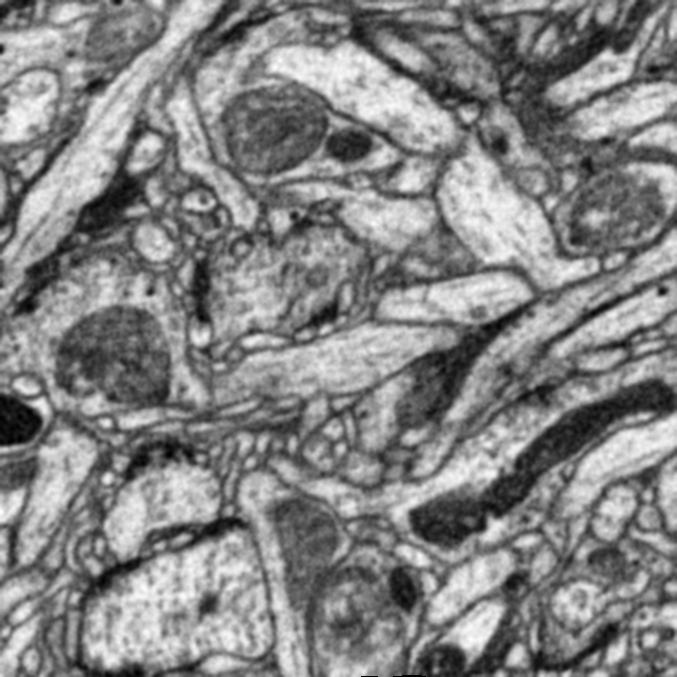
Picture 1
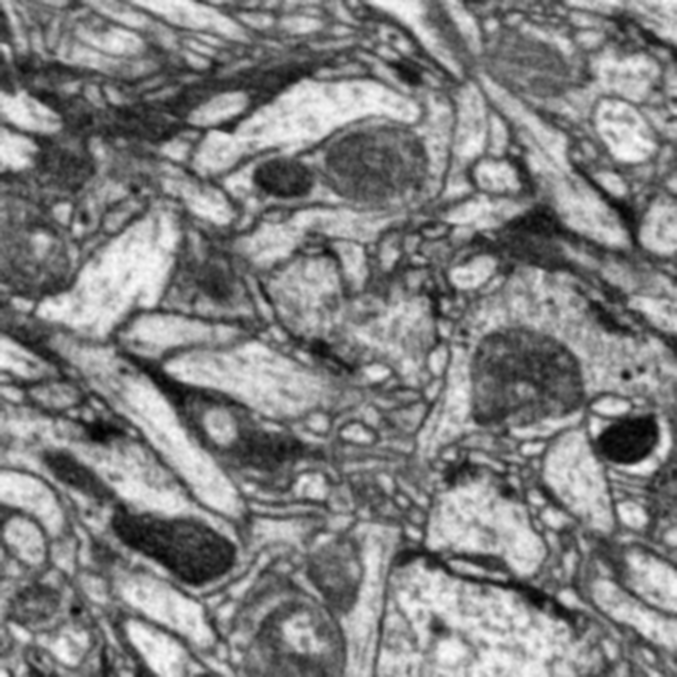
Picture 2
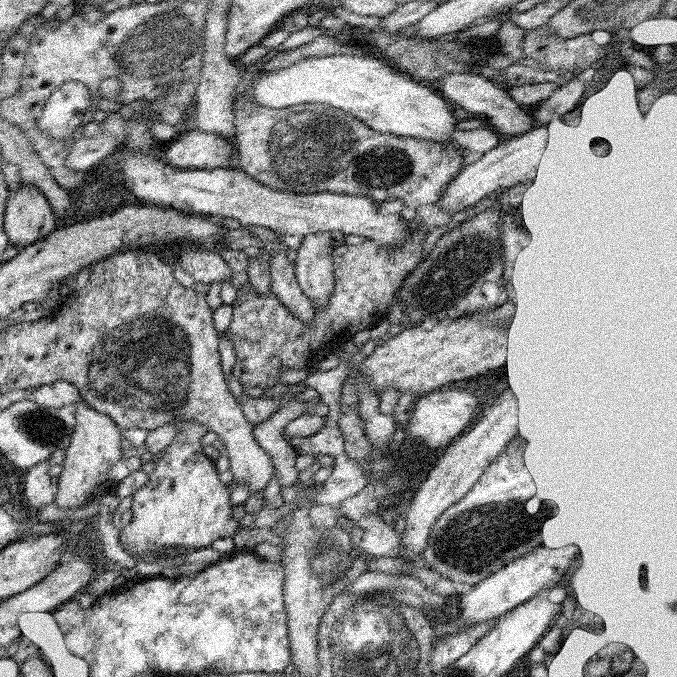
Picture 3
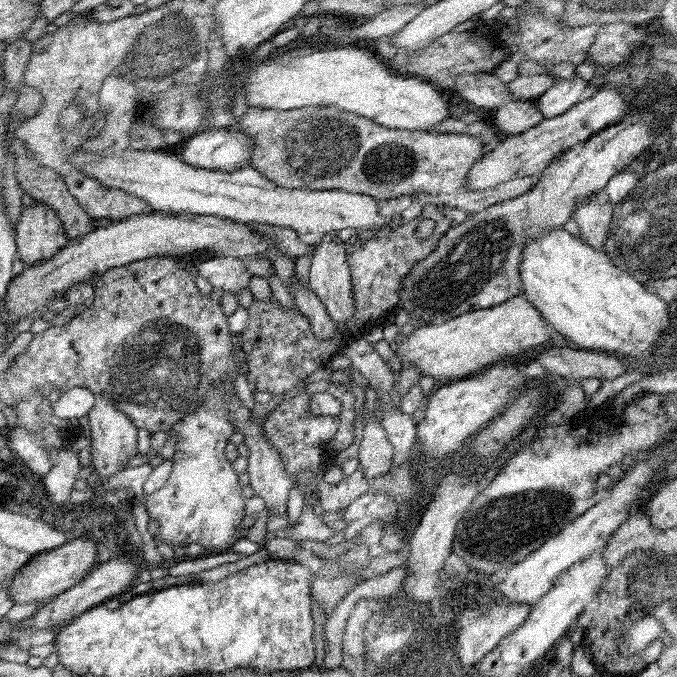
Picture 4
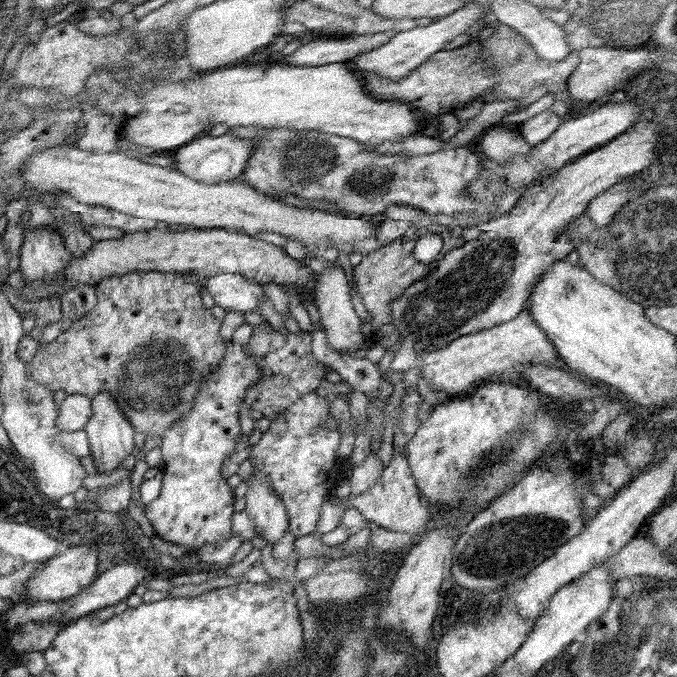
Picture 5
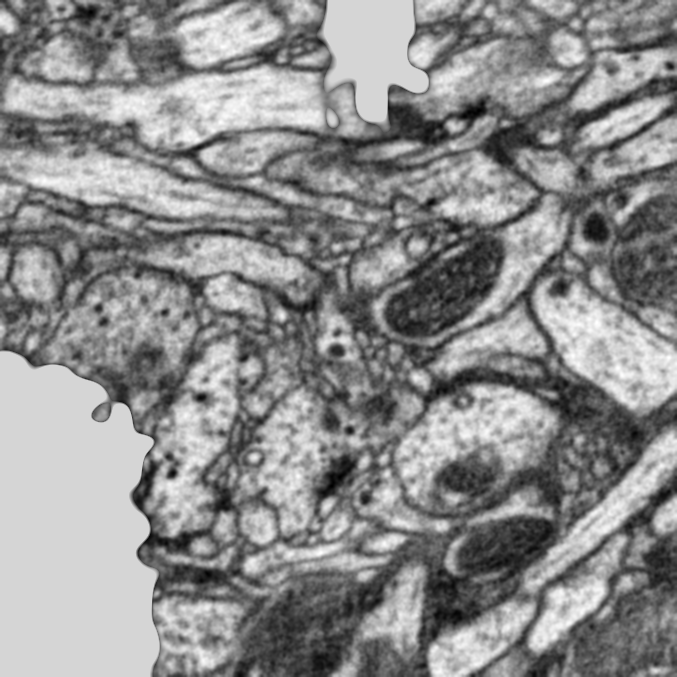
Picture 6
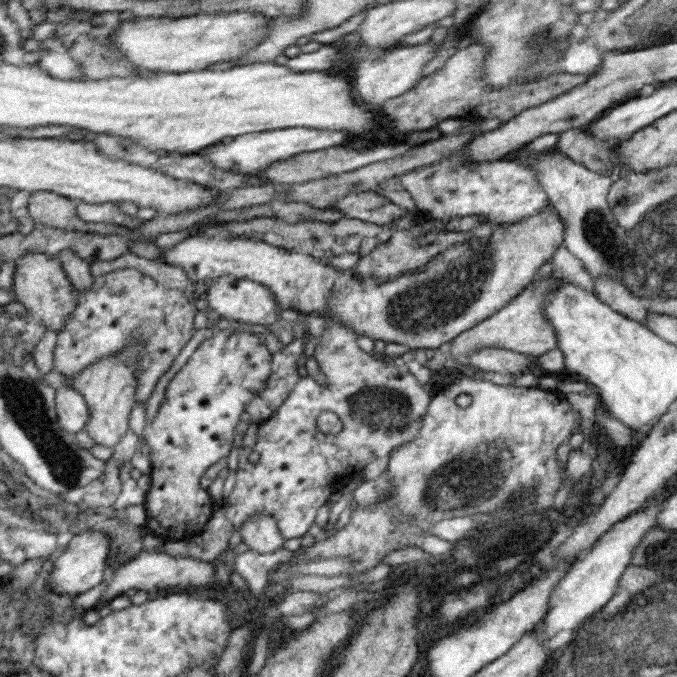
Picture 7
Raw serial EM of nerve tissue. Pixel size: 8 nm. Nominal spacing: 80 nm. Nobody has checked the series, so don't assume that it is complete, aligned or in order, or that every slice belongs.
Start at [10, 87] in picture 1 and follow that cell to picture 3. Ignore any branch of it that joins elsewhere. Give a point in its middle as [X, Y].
[63, 114]

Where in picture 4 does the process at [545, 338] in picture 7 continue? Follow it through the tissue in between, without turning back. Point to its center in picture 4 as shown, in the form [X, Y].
[450, 352]

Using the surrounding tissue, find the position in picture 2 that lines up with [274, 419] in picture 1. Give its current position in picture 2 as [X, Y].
[368, 447]

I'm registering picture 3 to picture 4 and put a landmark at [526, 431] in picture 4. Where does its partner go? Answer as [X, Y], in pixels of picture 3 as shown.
[508, 439]

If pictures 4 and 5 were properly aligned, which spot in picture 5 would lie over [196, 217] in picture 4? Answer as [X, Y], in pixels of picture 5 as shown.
[198, 230]

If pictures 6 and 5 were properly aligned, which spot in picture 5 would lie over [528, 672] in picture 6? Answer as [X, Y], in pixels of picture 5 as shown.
[539, 673]

